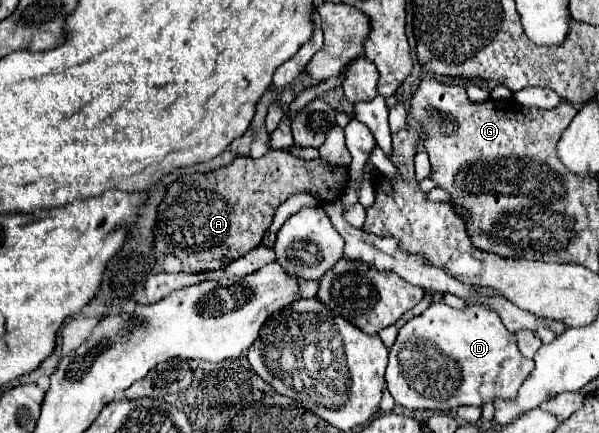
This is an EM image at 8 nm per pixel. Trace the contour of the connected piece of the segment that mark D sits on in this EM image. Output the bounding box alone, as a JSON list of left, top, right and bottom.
[386,302,534,410]

